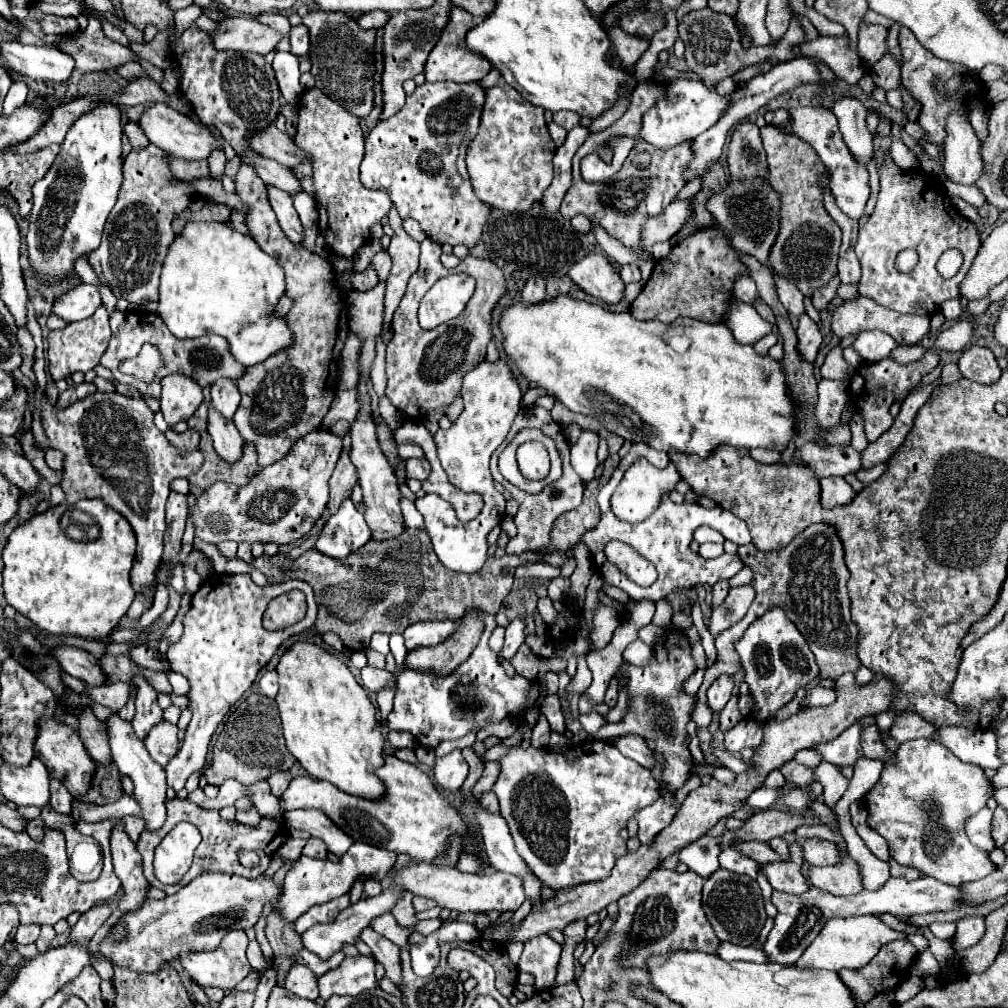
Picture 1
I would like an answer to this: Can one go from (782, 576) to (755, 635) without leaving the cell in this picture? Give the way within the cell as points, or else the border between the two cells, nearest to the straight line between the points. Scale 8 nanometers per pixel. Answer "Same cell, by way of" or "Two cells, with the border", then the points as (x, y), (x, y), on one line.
Two cells, with the border (737, 642), (742, 639), (748, 626), (756, 618), (763, 616), (772, 606), (781, 606), (781, 609), (785, 610), (786, 616)

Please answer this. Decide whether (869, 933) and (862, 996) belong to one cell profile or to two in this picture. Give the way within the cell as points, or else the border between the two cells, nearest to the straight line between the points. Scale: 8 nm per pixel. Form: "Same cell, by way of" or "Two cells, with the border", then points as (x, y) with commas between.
Two cells, with the border (838, 972), (843, 969), (859, 970), (867, 966), (868, 962), (871, 962), (872, 958), (876, 957), (876, 954), (884, 944), (905, 939)

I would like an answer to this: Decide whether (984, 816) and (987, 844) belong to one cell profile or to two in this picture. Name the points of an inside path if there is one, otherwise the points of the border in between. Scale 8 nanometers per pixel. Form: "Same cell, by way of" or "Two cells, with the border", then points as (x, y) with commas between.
Same cell, by way of (985, 830)

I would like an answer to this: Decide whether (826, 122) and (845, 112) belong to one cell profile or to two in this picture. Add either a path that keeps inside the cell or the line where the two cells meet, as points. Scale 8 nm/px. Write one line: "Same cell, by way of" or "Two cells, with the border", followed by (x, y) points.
Two cells, with the border (832, 110), (836, 115), (844, 142), (846, 142), (851, 150), (853, 157), (856, 157), (857, 161), (866, 164)

